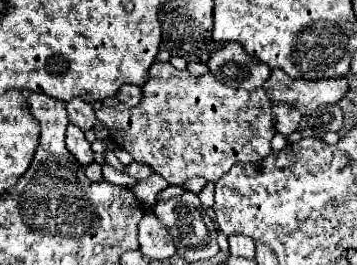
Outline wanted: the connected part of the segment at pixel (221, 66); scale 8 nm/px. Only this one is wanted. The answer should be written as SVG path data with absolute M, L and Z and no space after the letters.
M228 42L224 48L214 52L208 66L222 84L230 88L244 88L248 92L260 88L272 72L268 64L254 60L254 56L234 42Z

